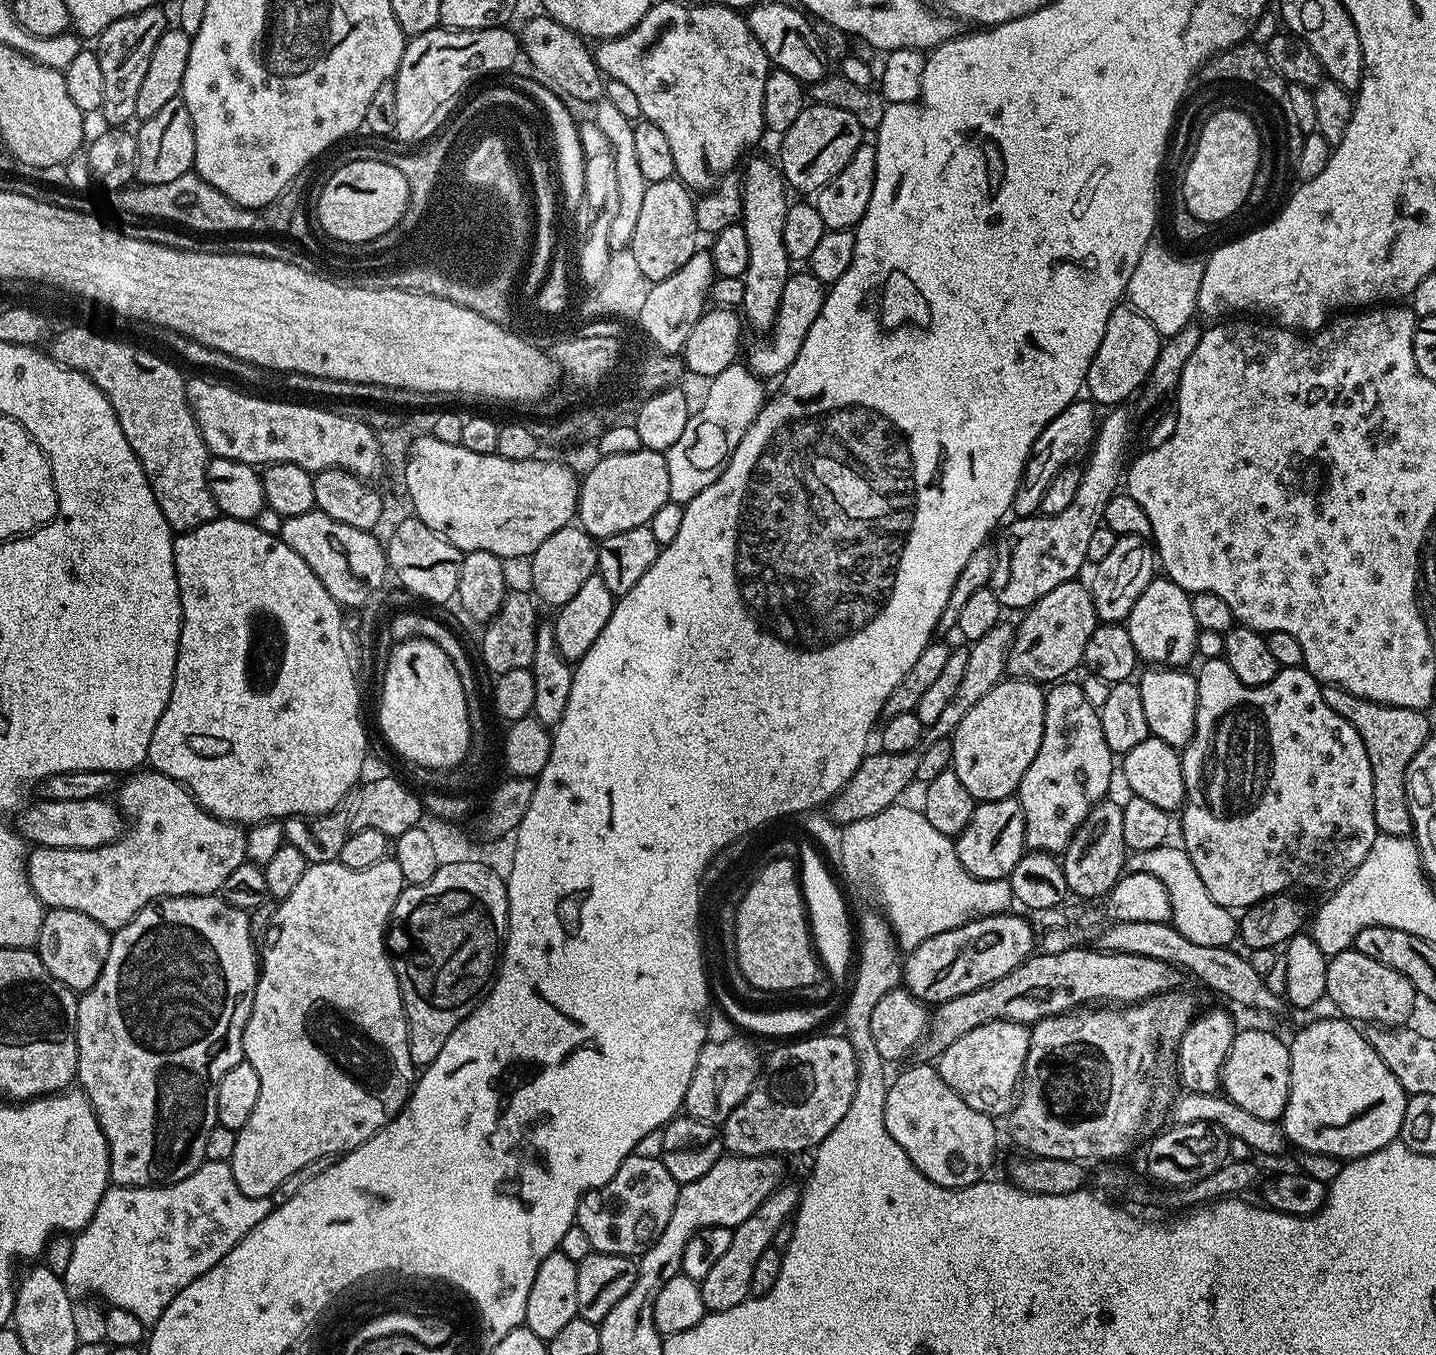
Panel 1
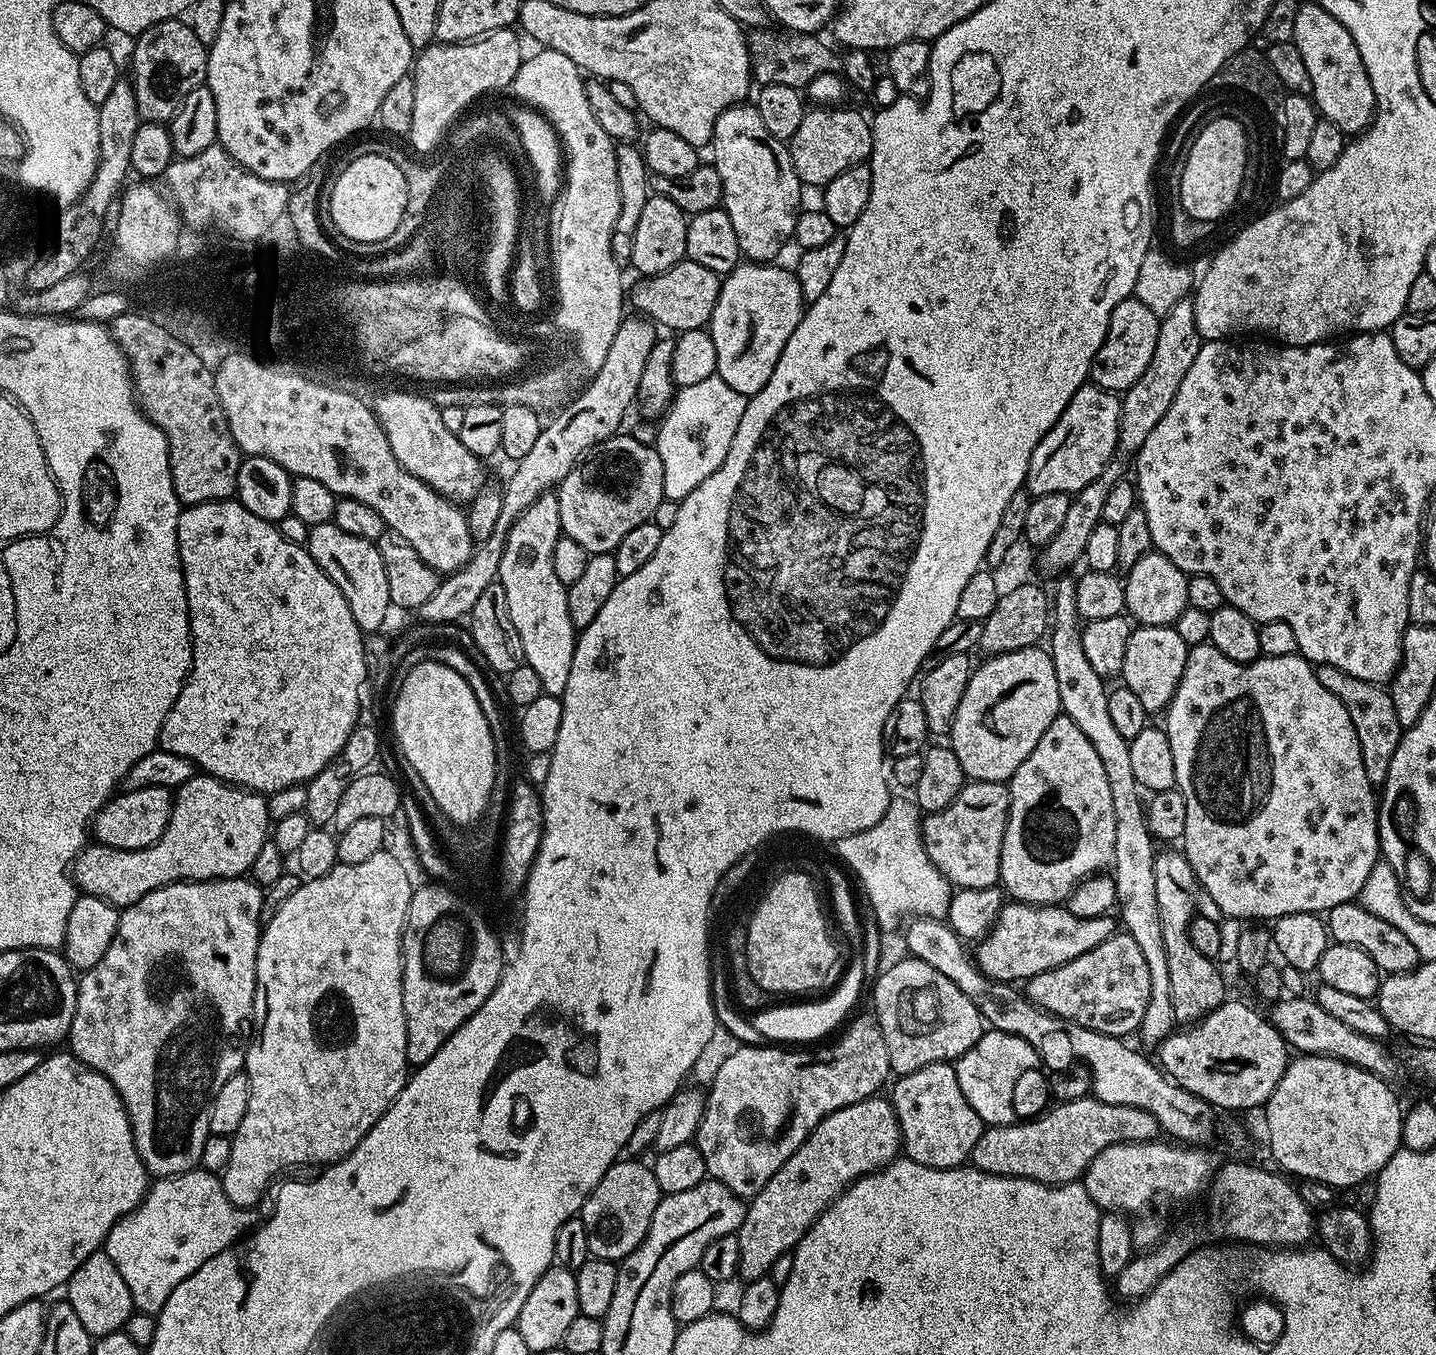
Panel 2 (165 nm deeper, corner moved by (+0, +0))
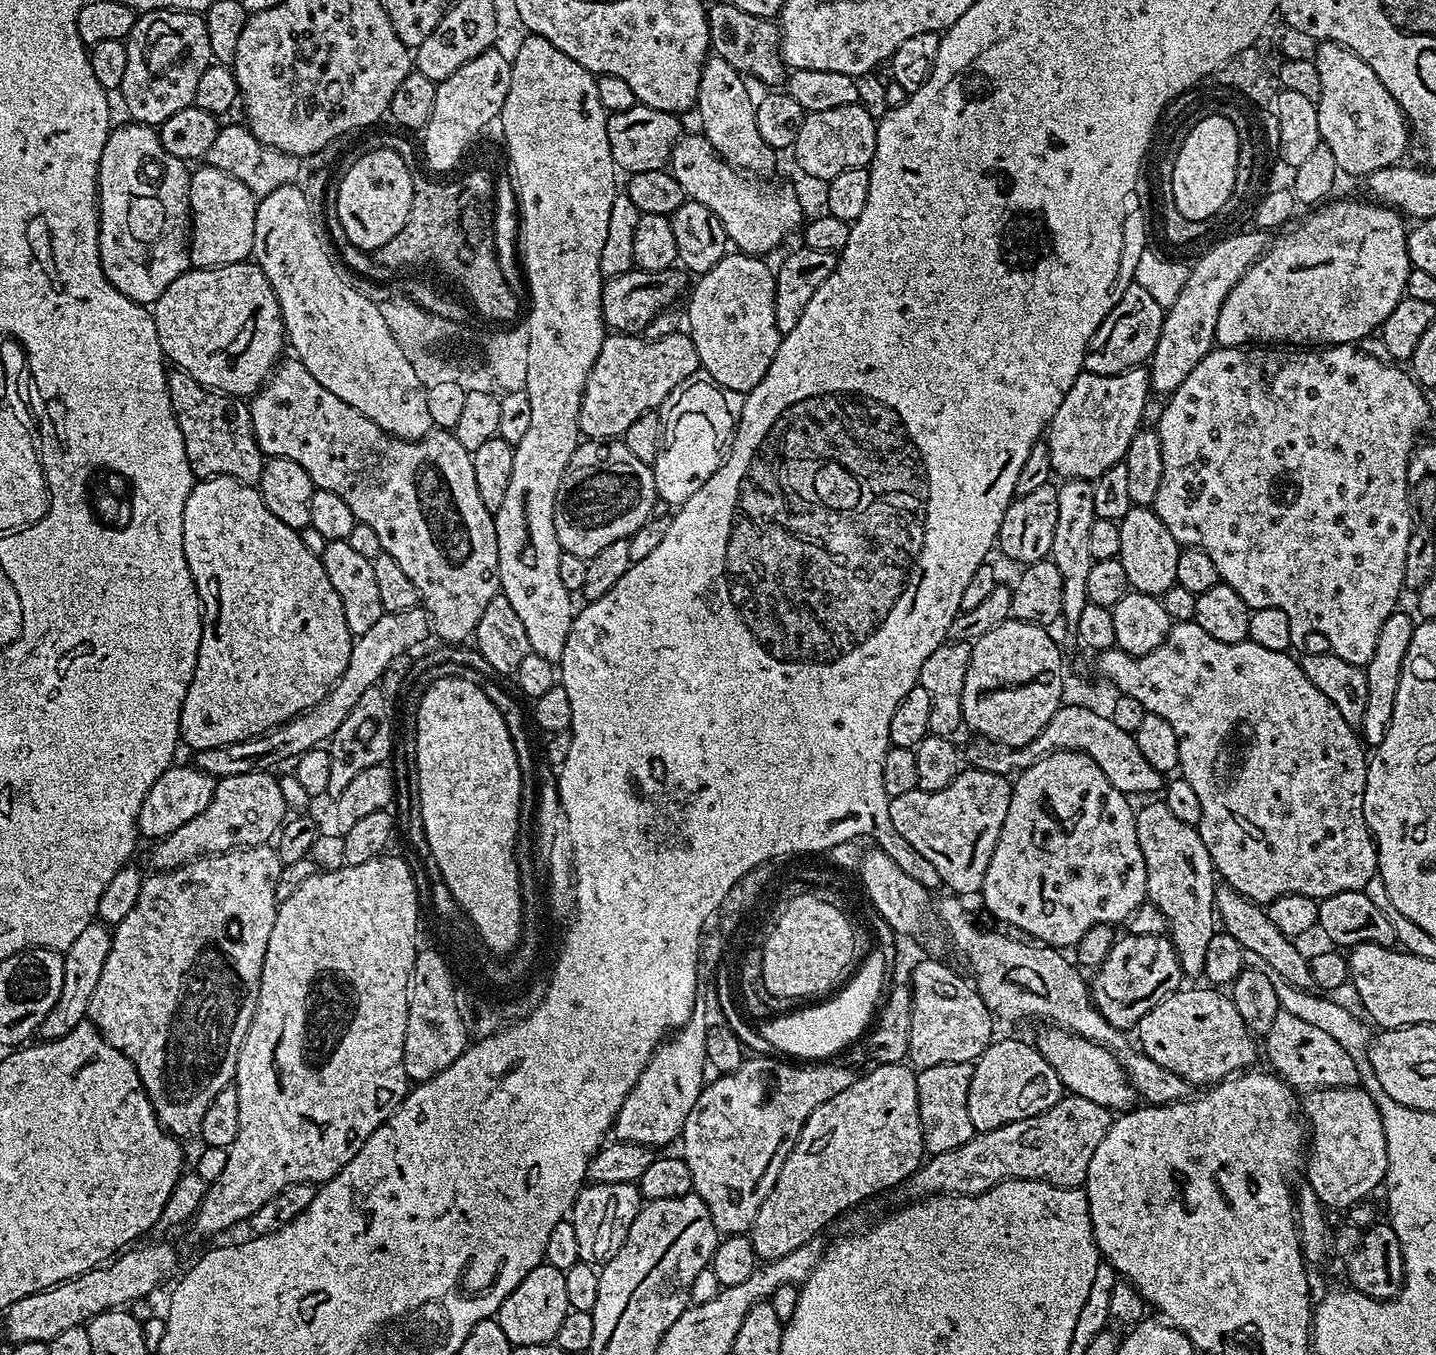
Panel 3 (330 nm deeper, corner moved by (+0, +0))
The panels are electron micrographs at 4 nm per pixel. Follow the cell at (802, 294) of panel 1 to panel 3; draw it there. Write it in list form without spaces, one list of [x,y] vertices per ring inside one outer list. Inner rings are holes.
[[[732,250],[720,259],[718,266],[703,273],[697,279],[700,281],[696,285],[693,283],[690,288],[692,297],[688,300],[686,332],[692,337],[698,350],[700,367],[706,373],[707,379],[741,394],[747,394],[754,386],[758,386],[758,382],[762,382],[780,345],[782,334],[778,330],[778,322],[774,322],[776,274],[771,267],[768,269],[768,262],[759,256],[749,256],[746,252]]]

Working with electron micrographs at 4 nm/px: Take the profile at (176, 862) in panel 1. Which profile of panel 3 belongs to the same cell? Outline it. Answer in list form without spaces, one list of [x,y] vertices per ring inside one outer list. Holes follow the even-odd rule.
[[[271,771],[247,772],[246,774],[234,774],[230,778],[222,778],[216,781],[214,798],[210,798],[210,806],[198,814],[198,818],[190,818],[186,826],[178,826],[174,834],[165,836],[163,840],[151,845],[152,853],[148,860],[153,864],[153,869],[161,872],[169,872],[171,868],[180,868],[192,860],[198,860],[202,856],[215,856],[218,852],[231,852],[233,848],[253,848],[259,844],[268,844],[279,833],[286,817],[289,815],[286,802],[282,802],[282,790],[280,781]]]

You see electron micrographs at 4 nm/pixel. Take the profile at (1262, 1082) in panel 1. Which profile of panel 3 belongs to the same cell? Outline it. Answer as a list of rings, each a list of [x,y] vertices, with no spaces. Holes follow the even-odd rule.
[[[1212,986],[1204,988],[1181,987],[1169,992],[1168,997],[1150,1014],[1140,1019],[1139,1051],[1146,1053],[1158,1066],[1174,1070],[1178,1078],[1193,1086],[1211,1086],[1241,1070],[1256,1056],[1254,1037],[1242,1022],[1242,1014],[1234,1006],[1231,995],[1222,993]]]

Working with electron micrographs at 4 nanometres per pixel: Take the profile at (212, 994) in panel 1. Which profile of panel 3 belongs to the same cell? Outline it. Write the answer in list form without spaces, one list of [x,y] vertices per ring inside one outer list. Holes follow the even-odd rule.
[[[259,844],[253,848],[233,848],[231,852],[218,852],[215,856],[202,856],[183,864],[180,868],[171,868],[169,872],[157,871],[156,876],[144,876],[144,885],[140,888],[138,902],[122,922],[115,925],[112,932],[110,954],[102,966],[102,975],[98,977],[98,986],[94,995],[90,997],[87,1019],[138,1070],[138,1078],[144,1087],[144,1093],[150,1098],[154,1106],[154,1114],[158,1122],[177,1138],[184,1136],[199,1137],[202,1117],[206,1114],[210,1102],[218,1090],[233,1083],[238,1062],[238,1050],[246,1038],[246,1030],[254,1018],[254,1010],[260,993],[260,979],[262,978],[262,962],[266,958],[266,942],[270,942],[270,930],[274,930],[274,918],[278,901],[274,894],[274,886],[278,886],[278,874],[282,865],[275,847]]]

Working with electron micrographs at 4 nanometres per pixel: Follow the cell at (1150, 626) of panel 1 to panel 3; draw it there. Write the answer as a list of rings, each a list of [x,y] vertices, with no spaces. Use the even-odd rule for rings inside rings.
[[[1133,506],[1121,520],[1122,546],[1118,559],[1122,562],[1122,570],[1126,570],[1128,587],[1133,592],[1163,597],[1166,590],[1175,586],[1178,574],[1178,554],[1182,545],[1166,530],[1162,518],[1158,518],[1155,507]]]

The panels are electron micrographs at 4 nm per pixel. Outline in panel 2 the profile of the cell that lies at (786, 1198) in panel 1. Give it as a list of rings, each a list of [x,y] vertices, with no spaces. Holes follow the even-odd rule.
[[[877,1094],[862,1102],[854,1102],[842,1110],[834,1110],[834,1114],[818,1122],[806,1142],[798,1146],[796,1153],[776,1171],[774,1178],[770,1178],[770,1182],[766,1182],[766,1186],[762,1186],[762,1190],[751,1197],[742,1226],[735,1233],[738,1238],[737,1273],[741,1281],[757,1280],[769,1275],[780,1255],[792,1252],[796,1243],[808,1233],[810,1226],[853,1182],[861,1176],[870,1176],[878,1169],[885,1168],[891,1160],[901,1155],[902,1141],[896,1111],[892,1109],[891,1099],[884,1097],[883,1100],[882,1097]]]

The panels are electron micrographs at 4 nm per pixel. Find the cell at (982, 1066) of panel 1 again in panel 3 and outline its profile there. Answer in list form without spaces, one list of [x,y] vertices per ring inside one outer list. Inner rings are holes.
[[[993,1039],[979,1058],[972,1064],[970,1078],[970,1094],[968,1095],[968,1109],[970,1122],[976,1132],[989,1132],[998,1126],[1006,1126],[1010,1122],[1018,1122],[1022,1118],[1030,1118],[1034,1114],[1042,1114],[1050,1110],[1060,1101],[1062,1085],[1058,1074],[1054,1074],[1054,1066],[1042,1058],[1040,1051],[1031,1043],[1023,1044],[1020,1040]]]

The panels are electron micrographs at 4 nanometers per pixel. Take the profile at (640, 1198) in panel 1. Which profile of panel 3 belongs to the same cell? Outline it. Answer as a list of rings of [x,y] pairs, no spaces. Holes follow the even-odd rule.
[[[626,1182],[589,1183],[581,1188],[578,1198],[572,1203],[570,1219],[578,1237],[578,1254],[585,1264],[603,1266],[607,1260],[614,1258],[634,1226],[642,1207],[642,1197],[636,1184]]]

